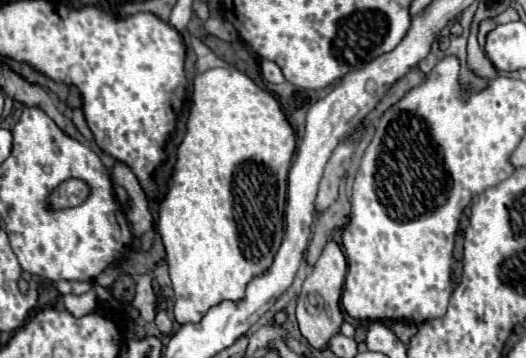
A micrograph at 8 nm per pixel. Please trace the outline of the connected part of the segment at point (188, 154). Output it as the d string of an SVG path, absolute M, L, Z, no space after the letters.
M233 67L207 69L207 71L195 75L185 135L177 147L177 161L173 165L171 177L167 179L167 191L165 191L163 199L159 201L159 219L157 219L157 231L159 231L165 251L167 251L167 267L169 267L169 275L171 275L173 291L175 291L175 319L177 319L177 323L197 323L207 313L209 307L221 303L223 299L231 299L231 301L243 299L247 283L253 277L257 277L269 269L269 265L273 263L273 257L283 241L283 233L285 233L283 211L285 211L285 193L287 193L287 171L289 171L289 165L293 159L293 151L295 151L295 133L293 133L291 125L287 123L277 99L269 91L263 91L245 73L241 73Z

